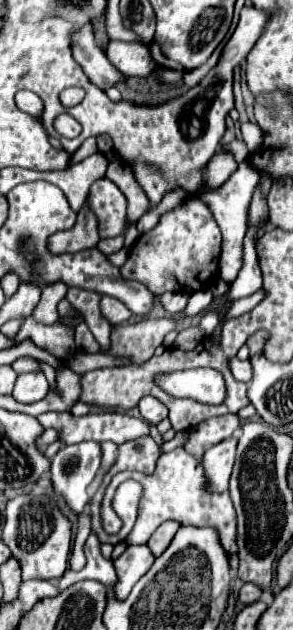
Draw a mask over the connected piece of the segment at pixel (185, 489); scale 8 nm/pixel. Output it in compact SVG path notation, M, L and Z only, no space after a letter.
M179 446L167 454L161 454L157 460L157 468L151 476L145 476L141 472L121 472L111 480L111 484L105 492L103 510L101 510L103 528L107 532L117 532L121 528L121 520L115 514L111 502L113 502L117 486L129 478L143 484L143 498L139 502L137 522L135 522L131 534L125 538L127 544L145 544L149 540L149 536L157 530L159 524L163 524L165 520L175 520L181 526L209 526L209 528L217 530L223 550L227 554L237 554L237 544L235 544L237 518L235 518L235 508L231 502L231 496L227 492L219 494L219 492L207 490L207 478L205 478L205 470L203 470L201 460L191 456L183 446Z

